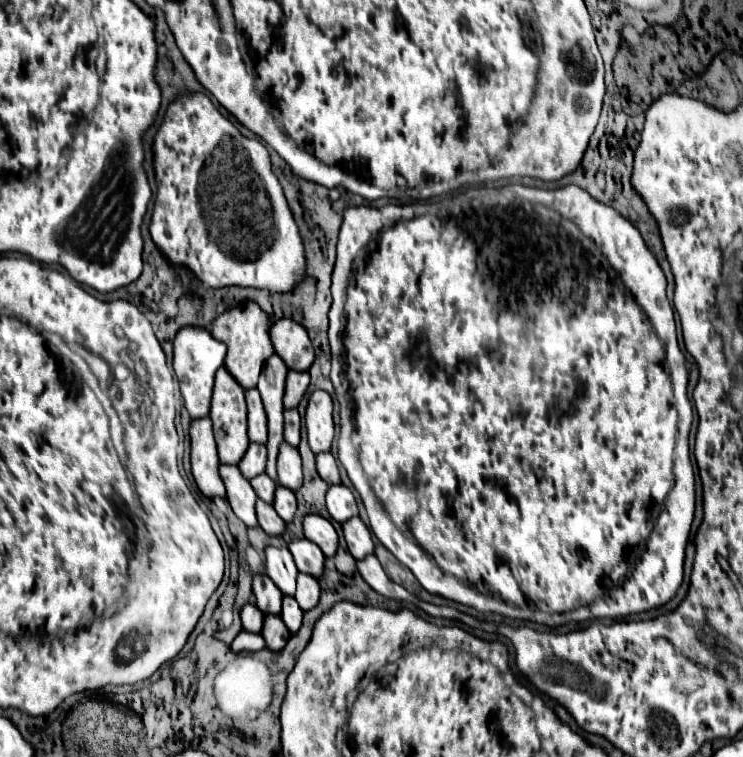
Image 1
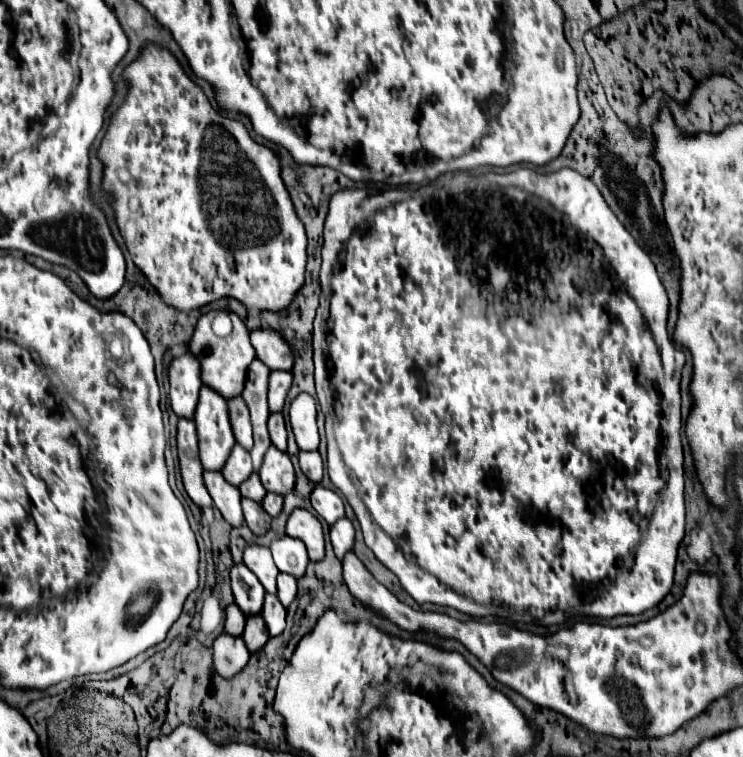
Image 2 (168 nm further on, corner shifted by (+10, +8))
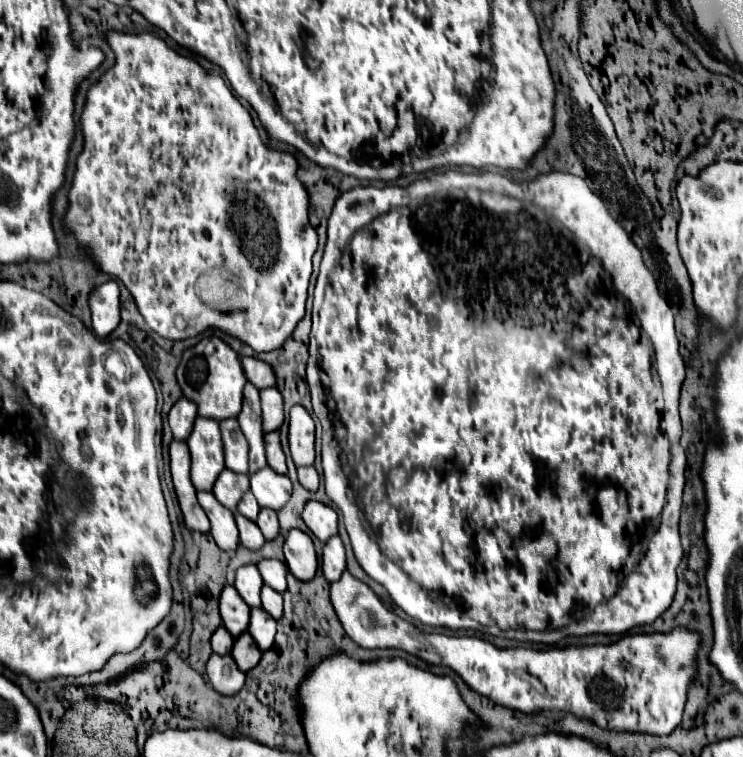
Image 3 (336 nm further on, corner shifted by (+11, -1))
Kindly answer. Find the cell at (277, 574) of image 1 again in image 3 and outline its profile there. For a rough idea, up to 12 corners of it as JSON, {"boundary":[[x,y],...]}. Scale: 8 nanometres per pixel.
{"boundary":[[256,565],[236,571],[234,587],[250,607],[260,607],[264,581]]}

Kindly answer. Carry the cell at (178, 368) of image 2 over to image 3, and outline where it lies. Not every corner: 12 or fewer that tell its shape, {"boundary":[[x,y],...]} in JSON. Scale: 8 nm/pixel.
{"boundary":[[186,395],[172,405],[168,423],[178,441],[188,439],[196,403]]}

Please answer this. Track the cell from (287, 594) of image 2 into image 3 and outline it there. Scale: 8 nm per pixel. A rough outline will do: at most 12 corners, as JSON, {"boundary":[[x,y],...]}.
{"boundary":[[264,585],[262,607],[274,619],[284,613],[282,593]]}

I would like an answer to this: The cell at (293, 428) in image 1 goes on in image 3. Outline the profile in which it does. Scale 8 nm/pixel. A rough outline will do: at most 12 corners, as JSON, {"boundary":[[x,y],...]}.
{"boundary":[[278,431],[266,433],[266,459],[276,473],[286,473]]}

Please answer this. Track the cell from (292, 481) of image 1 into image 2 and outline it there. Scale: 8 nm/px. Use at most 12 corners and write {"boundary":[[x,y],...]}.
{"boundary":[[275,446],[257,472],[267,492],[281,496],[295,488],[289,456]]}

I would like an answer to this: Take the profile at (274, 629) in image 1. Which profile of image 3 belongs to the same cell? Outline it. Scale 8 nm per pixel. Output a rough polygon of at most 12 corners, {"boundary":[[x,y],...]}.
{"boundary":[[246,631],[232,649],[238,669],[246,673],[258,665],[262,651]]}

